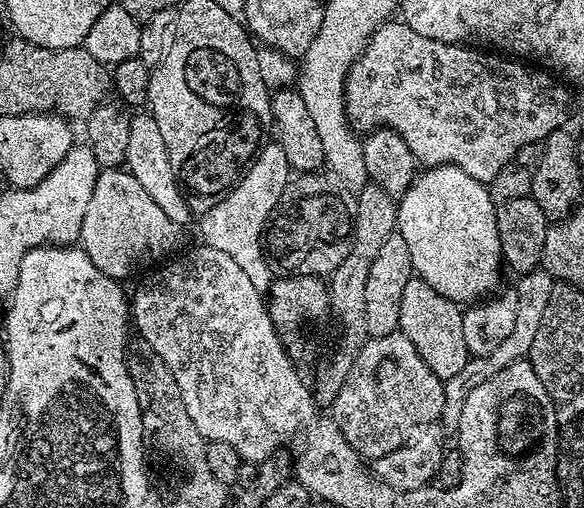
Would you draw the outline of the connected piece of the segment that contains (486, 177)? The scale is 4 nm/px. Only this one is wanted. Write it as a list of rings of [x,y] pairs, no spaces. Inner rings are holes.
[[[388,22],[375,30],[346,75],[345,110],[358,133],[368,134],[374,128],[384,127],[398,132],[403,142],[411,146],[418,165],[438,168],[440,164],[454,164],[471,174],[471,178],[488,185],[519,149],[540,145],[553,132],[566,127],[568,91],[556,75],[520,59],[506,58],[477,46],[435,42],[435,38],[415,34],[403,22]]]

